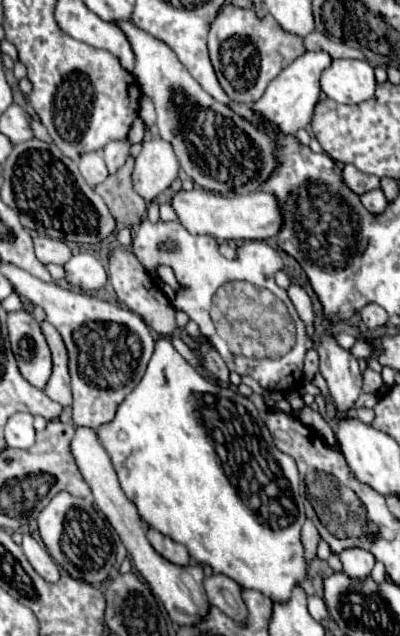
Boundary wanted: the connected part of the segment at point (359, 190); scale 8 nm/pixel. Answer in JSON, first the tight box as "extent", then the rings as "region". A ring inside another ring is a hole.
{"extent":[343,165,379,195],"region":[[[345,165],[345,169],[343,169],[343,181],[345,181],[357,195],[363,195],[365,191],[379,187],[379,177],[367,175],[367,173],[355,169],[355,165]]]}

